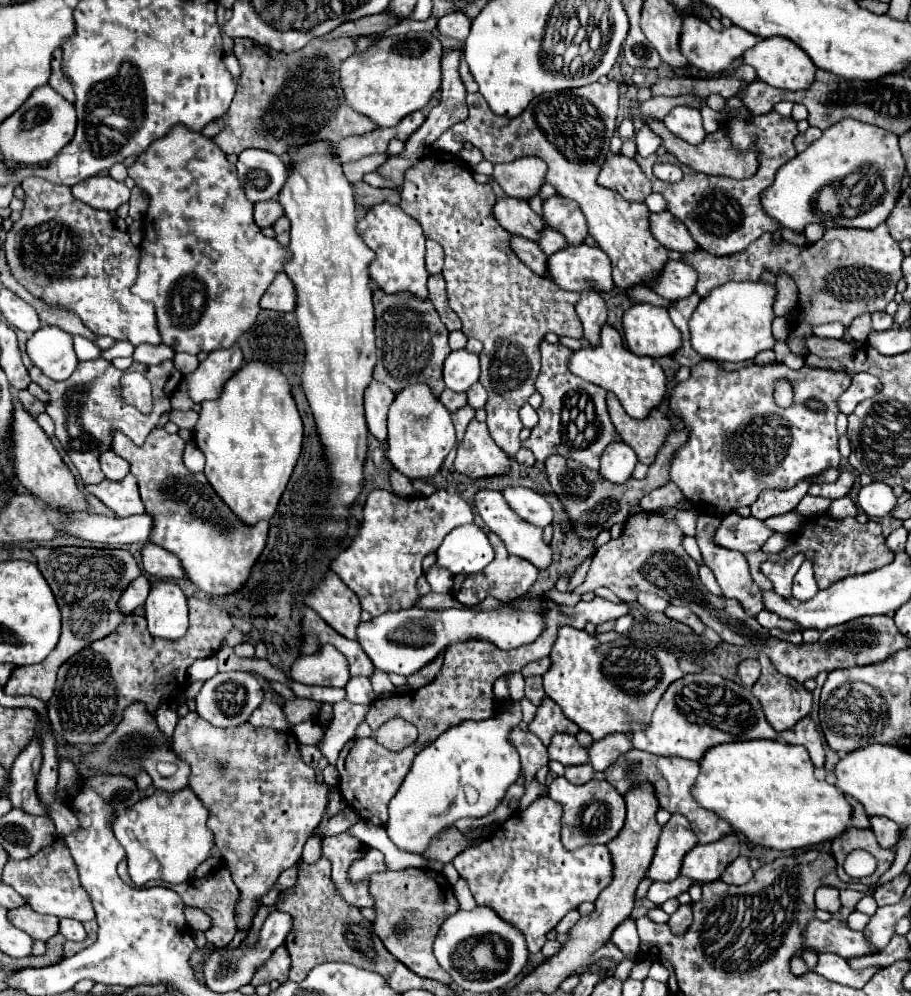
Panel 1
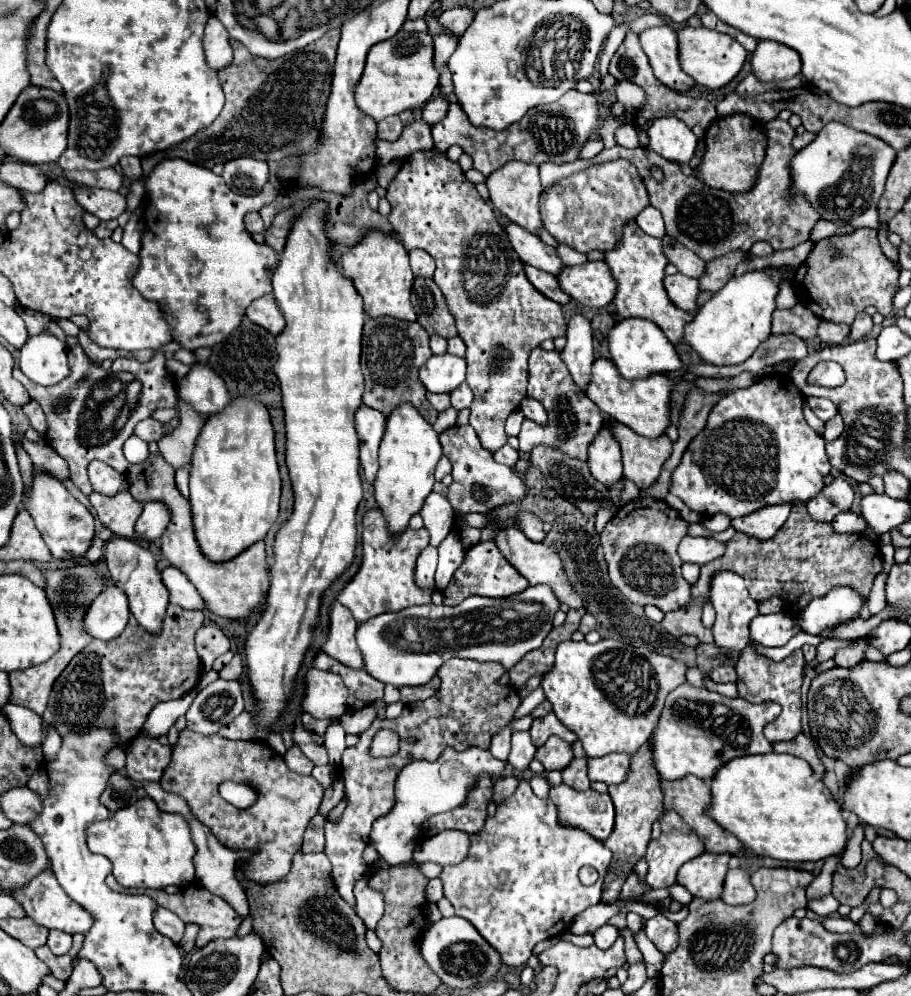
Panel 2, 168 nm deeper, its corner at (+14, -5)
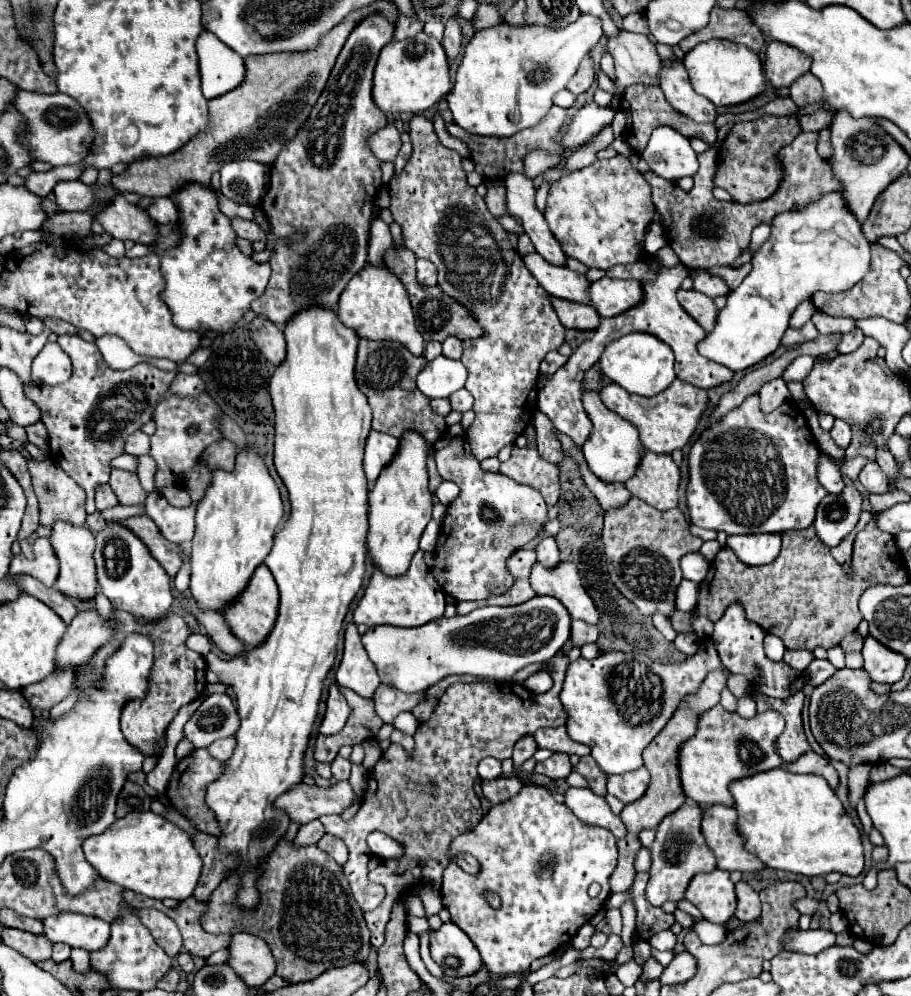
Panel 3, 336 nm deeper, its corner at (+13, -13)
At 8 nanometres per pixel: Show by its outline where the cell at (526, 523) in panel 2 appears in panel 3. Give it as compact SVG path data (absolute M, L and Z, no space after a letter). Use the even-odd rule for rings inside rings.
M552 536L540 540L540 544L536 546L536 554L538 554L538 562L546 568L552 568L560 562L560 556L558 556L558 546L556 546L556 540Z

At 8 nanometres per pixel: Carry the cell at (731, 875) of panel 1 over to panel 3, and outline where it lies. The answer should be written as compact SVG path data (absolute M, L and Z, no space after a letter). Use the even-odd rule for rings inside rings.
M738 882L736 884L736 898L738 898L738 906L736 906L736 918L742 922L752 922L760 916L760 898L758 892L754 892L746 882Z

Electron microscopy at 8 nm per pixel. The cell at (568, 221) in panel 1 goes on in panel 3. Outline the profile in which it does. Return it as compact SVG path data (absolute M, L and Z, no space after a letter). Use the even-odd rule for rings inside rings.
M628 158L596 160L550 186L544 216L564 254L588 268L606 270L616 264L632 264L644 248L644 234L654 218L652 190Z

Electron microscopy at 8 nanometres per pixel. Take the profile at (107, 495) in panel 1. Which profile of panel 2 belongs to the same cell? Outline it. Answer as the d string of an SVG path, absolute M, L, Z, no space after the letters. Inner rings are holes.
M121 490L117 496L101 496L93 492L89 496L99 520L117 536L141 540L135 532L135 522L143 512L143 504L137 502L129 490Z

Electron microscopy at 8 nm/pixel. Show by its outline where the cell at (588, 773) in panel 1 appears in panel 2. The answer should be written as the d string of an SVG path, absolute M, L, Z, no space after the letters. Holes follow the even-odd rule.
M587 756L575 758L563 770L563 782L569 784L571 788L577 788L577 790L589 790L591 788L591 780L587 776Z

